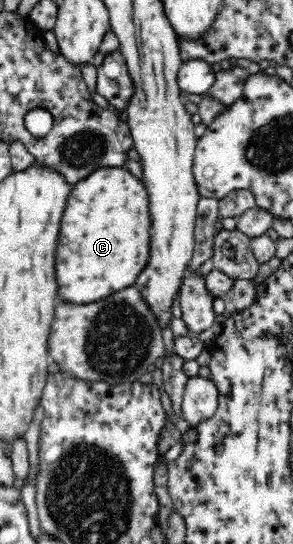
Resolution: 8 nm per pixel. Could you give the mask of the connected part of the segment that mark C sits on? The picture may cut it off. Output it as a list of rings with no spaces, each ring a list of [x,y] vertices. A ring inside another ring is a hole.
[[[104,167],[71,188],[67,208],[60,228],[57,256],[58,297],[77,304],[89,304],[111,292],[127,288],[137,282],[139,274],[147,268],[151,258],[150,196],[143,180],[135,178],[123,167]]]

